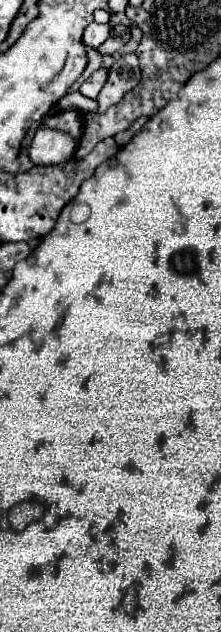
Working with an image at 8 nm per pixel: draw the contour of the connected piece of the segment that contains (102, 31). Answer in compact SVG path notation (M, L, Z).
M92 23L86 31L84 31L84 45L88 47L100 47L110 35L110 25L100 25L100 23Z

